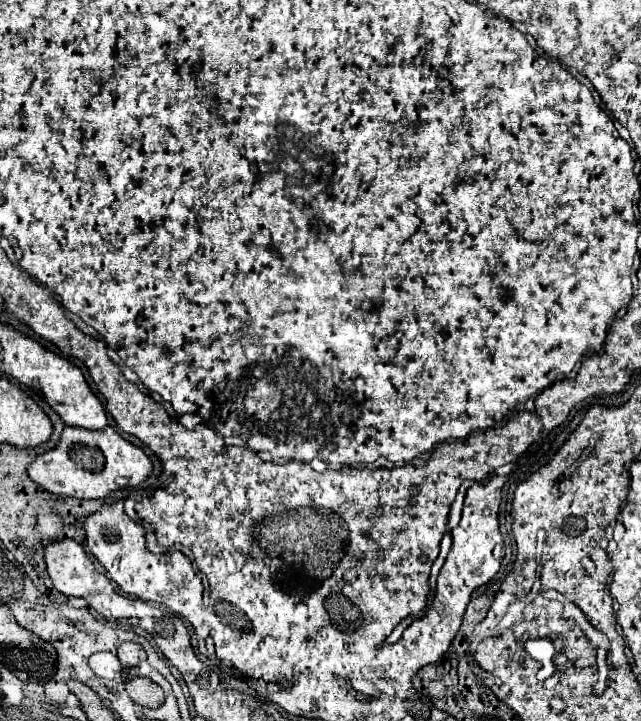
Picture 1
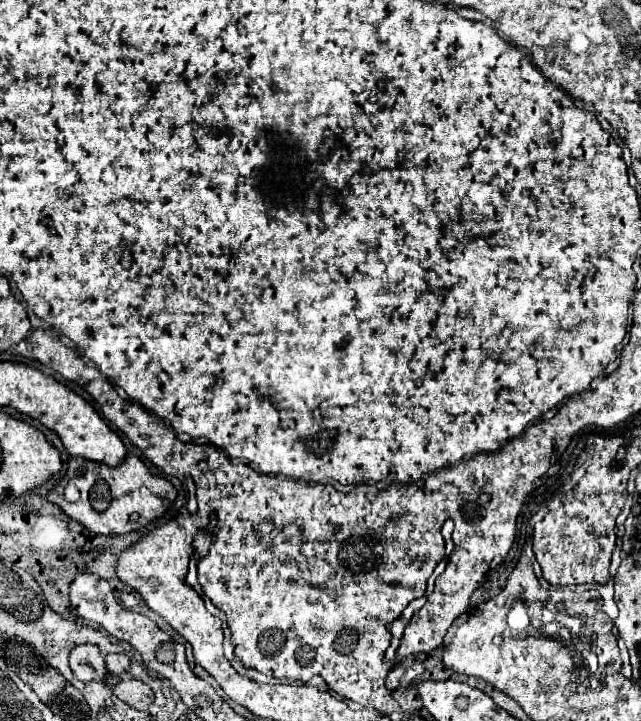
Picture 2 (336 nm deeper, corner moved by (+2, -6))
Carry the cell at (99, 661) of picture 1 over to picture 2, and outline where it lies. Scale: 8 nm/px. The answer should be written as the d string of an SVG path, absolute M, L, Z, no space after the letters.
M83 644L71 650L69 654L69 664L73 674L81 680L81 682L91 682L91 680L103 680L107 674L105 668L105 660L99 652L97 646L93 644Z

